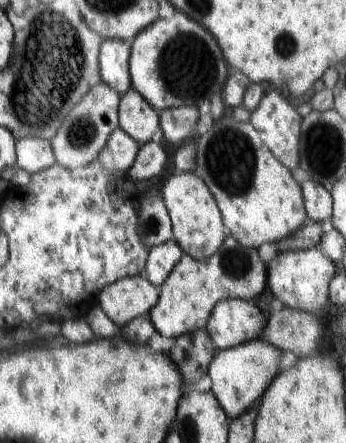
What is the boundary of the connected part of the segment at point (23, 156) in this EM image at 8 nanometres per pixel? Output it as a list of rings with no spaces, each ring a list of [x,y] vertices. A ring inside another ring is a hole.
[[[25,137],[18,143],[18,168],[29,174],[41,173],[55,165],[54,148],[48,139]]]

